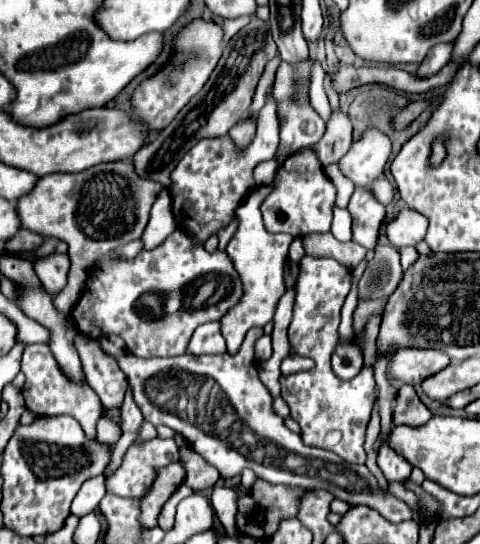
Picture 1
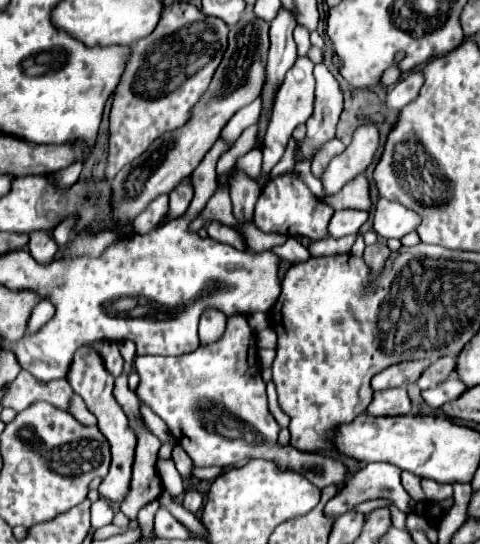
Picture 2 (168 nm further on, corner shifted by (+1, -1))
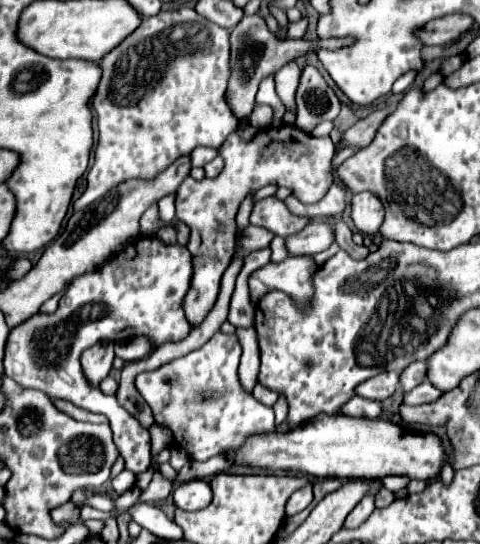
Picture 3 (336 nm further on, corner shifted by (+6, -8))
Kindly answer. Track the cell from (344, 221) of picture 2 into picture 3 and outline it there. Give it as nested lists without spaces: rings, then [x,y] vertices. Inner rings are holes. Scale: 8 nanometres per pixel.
[[[311,221],[299,235],[285,237],[285,249],[289,255],[315,255],[325,251],[333,243],[333,229],[327,223]]]

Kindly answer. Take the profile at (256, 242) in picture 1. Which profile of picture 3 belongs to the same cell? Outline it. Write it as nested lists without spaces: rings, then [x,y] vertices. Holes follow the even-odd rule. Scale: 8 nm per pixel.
[[[151,205],[141,217],[141,235],[155,235],[161,227],[163,223],[157,217],[157,205]]]

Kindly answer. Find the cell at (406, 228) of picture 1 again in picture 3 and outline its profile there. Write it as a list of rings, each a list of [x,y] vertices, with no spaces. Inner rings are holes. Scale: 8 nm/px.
[[[365,191],[365,193],[355,193],[351,199],[351,219],[355,223],[355,227],[363,233],[363,235],[375,235],[383,223],[383,205],[379,203],[379,199]]]

